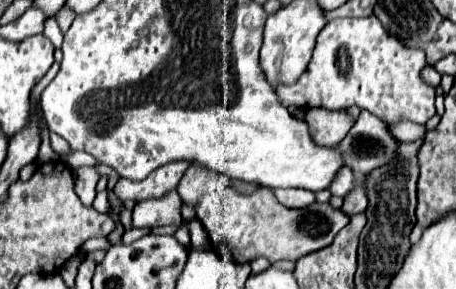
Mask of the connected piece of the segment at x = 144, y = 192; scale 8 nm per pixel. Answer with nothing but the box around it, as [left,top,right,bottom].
[116,162,190,202]

